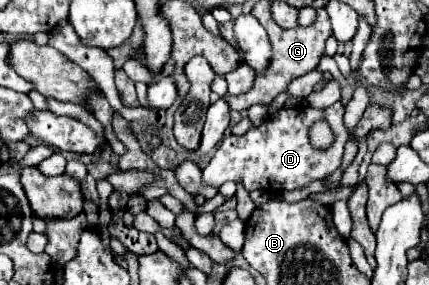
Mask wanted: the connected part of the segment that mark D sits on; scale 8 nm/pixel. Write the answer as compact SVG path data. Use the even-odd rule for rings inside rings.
M340 102L332 104L326 110L316 110L312 106L294 106L294 108L282 108L274 116L266 118L260 128L252 126L246 134L234 136L228 134L220 148L216 150L214 158L202 172L202 178L206 184L212 186L222 186L226 180L240 178L244 188L248 192L252 190L264 190L264 192L278 192L278 190L296 190L306 186L312 180L324 180L330 176L336 168L342 164L342 154L344 154L344 144L348 140L346 126L342 122L344 116L344 106ZM326 118L336 140L328 150L316 150L310 146L308 138L308 128L320 120Z

